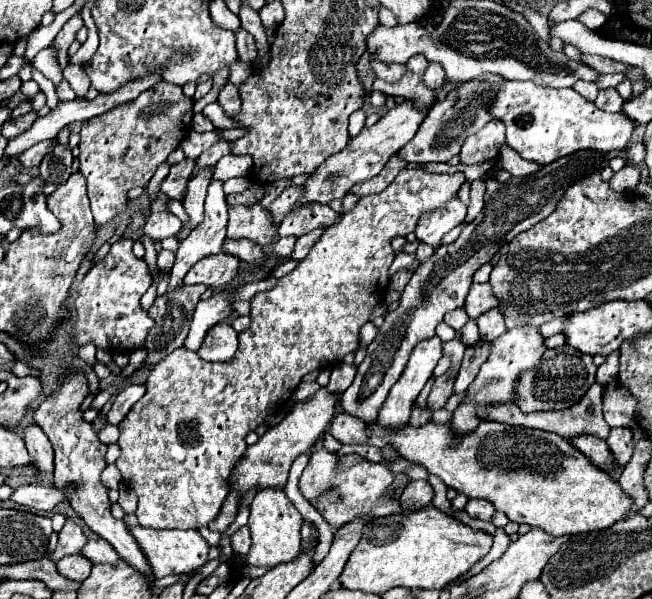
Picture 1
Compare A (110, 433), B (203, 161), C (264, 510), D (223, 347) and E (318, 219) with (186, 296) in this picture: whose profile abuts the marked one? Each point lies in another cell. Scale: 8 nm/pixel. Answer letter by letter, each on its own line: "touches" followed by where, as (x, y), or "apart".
A: apart
B: apart
C: apart
D: apart
E: apart

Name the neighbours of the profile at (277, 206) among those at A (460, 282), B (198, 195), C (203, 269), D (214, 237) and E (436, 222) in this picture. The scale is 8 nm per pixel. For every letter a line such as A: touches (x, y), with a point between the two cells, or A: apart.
A: apart
B: apart
C: apart
D: apart
E: apart

